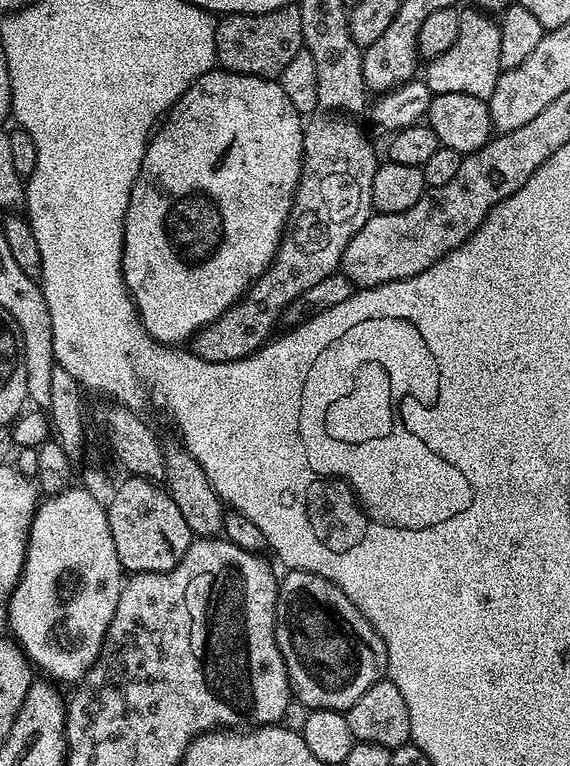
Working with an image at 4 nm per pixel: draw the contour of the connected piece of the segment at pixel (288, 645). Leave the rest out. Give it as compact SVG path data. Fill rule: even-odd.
M288 570L283 573L276 590L276 641L278 650L286 662L288 685L292 688L293 697L305 704L305 709L329 708L335 712L344 712L374 682L385 679L388 670L388 651L374 626L342 594L334 582L322 578L318 574Z

